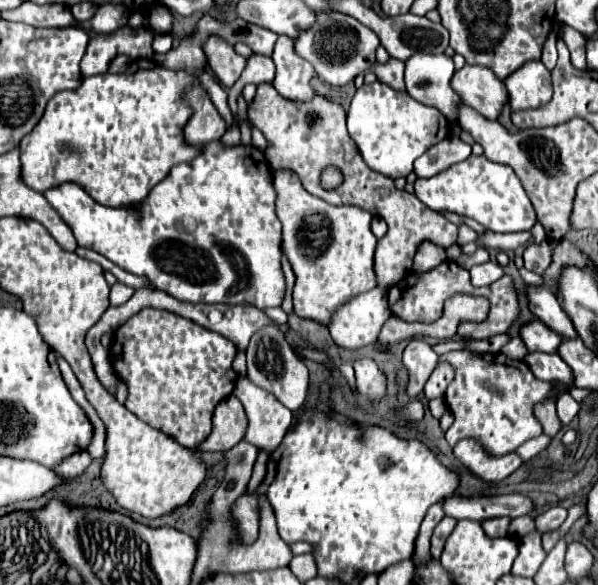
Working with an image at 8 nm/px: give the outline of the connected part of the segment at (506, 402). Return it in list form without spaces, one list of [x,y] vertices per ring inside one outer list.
[[[464,348],[442,354],[440,362],[448,362],[454,368],[454,380],[444,394],[446,406],[454,416],[454,424],[446,432],[450,446],[462,438],[476,438],[490,454],[500,456],[514,452],[526,440],[542,434],[542,424],[534,416],[534,406],[552,398],[554,386],[536,380],[524,360],[510,360],[501,352],[480,354]]]

